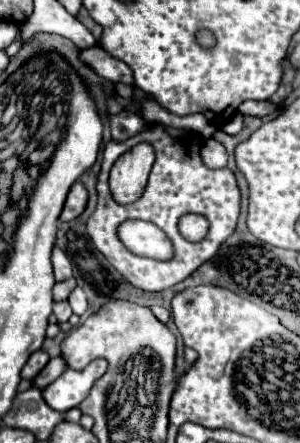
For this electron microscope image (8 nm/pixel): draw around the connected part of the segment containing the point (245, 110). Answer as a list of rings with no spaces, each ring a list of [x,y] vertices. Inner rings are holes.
[[[245,100],[239,106],[241,114],[251,114],[251,116],[265,116],[275,110],[275,104],[269,104],[267,100]]]

